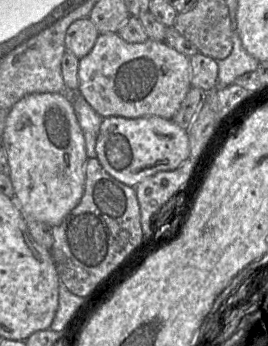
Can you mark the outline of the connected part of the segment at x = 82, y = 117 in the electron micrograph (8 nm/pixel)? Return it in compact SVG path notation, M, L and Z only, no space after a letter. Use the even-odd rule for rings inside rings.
M79 89L67 92L72 93L70 101L85 138L86 155L88 158L97 157L96 141L103 118L86 101Z

